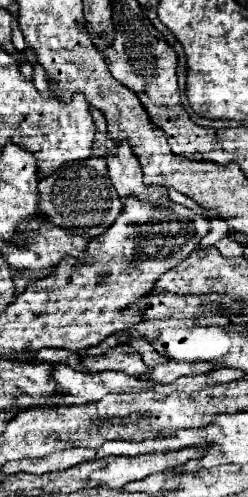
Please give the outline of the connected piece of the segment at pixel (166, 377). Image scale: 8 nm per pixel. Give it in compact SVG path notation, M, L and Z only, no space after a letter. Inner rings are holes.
M170 360L168 364L158 364L152 374L144 376L144 380L152 380L152 382L162 382L162 384L172 384L176 378L184 376L184 374L194 374L196 372L196 364L188 364L188 362L174 362Z

